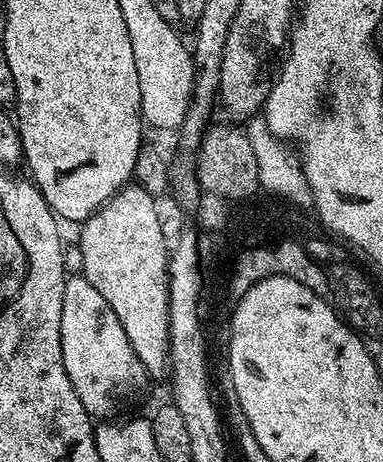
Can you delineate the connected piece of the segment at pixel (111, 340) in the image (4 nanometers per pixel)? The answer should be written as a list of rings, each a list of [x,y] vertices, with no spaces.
[[[81,274],[69,275],[64,286],[61,354],[72,388],[92,418],[109,417],[114,408],[115,396],[124,398],[138,392],[150,380],[143,363],[136,358],[112,306],[109,306],[100,292]]]

